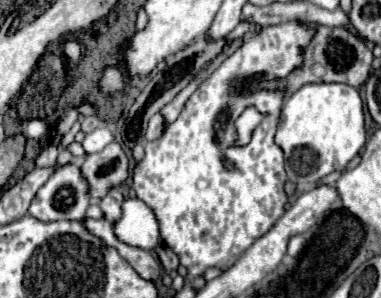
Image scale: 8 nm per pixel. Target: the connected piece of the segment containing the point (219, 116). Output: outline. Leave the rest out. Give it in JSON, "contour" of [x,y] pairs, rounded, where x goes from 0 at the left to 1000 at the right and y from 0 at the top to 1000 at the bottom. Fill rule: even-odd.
{"contour":[[[798,67],[688,87],[682,107],[656,94],[635,121],[635,148],[619,161],[619,174],[593,188],[583,215],[493,329],[462,409],[441,416],[415,470],[383,477],[378,530],[357,544],[346,577],[346,631],[357,638],[357,658],[404,705],[420,752],[425,812],[462,846],[472,886],[493,899],[499,926],[535,919],[535,906],[556,893],[604,893],[619,859],[640,846],[640,832],[661,826],[661,805],[693,792],[693,779],[703,779],[703,765],[714,765],[714,752],[724,752],[724,738],[745,718],[745,510],[719,483],[719,443],[756,302],[703,302],[688,295],[688,282],[703,268],[745,268],[745,255],[761,255],[777,228],[787,228],[798,208],[798,161],[808,161],[819,121],[829,121],[829,94],[814,94]],[[651,255],[661,255],[661,309],[651,309],[651,322],[619,322],[619,309],[609,309],[609,268],[651,268]],[[651,349],[661,349],[693,389],[693,403],[677,416],[677,430],[667,430],[661,470],[640,483],[640,497],[619,497],[619,483],[609,483],[609,470],[619,470],[619,430],[609,430],[609,416],[619,409],[619,389],[651,362]]]}

